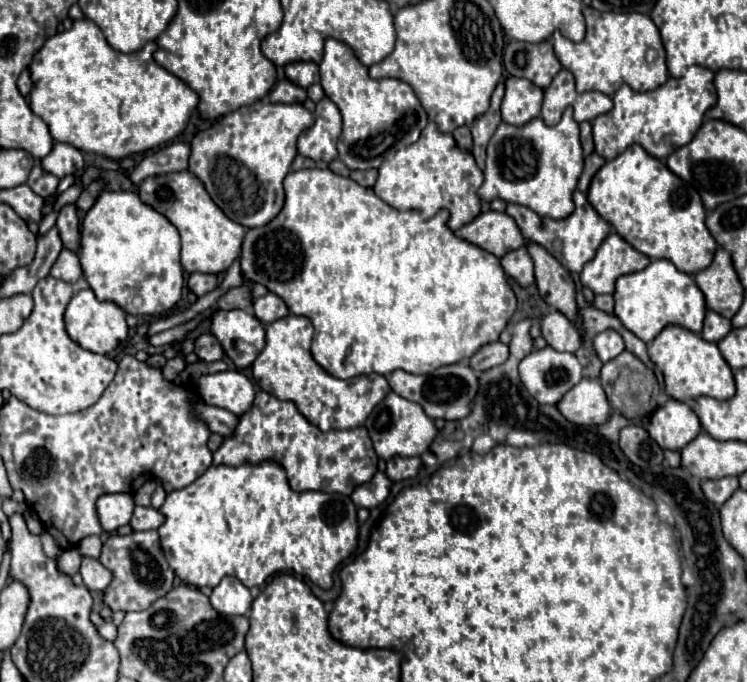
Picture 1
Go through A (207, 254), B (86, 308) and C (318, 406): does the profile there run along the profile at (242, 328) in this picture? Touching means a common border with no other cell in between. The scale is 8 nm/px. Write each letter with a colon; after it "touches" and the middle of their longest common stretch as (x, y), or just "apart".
A: apart
B: apart
C: touches (263, 346)

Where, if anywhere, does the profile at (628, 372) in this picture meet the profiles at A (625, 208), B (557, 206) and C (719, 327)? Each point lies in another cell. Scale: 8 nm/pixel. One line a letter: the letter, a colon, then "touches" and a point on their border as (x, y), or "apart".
A: apart
B: apart
C: apart

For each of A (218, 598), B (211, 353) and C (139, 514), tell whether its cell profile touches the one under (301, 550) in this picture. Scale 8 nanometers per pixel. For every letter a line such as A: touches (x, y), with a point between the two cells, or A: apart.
A: touches (237, 579)
B: apart
C: touches (162, 516)

